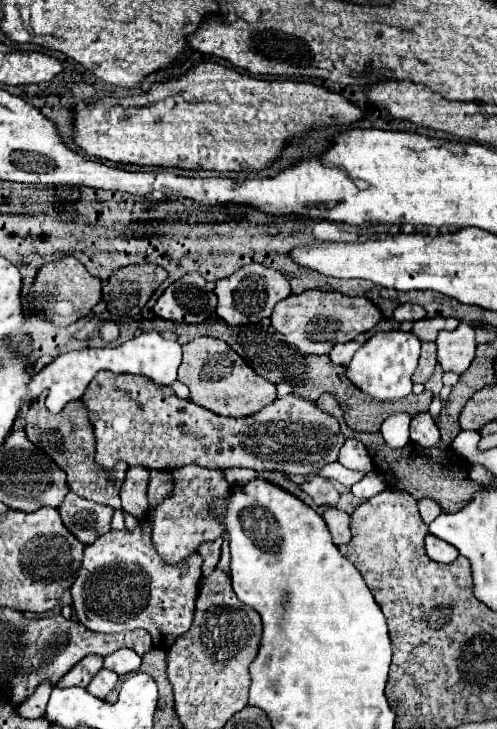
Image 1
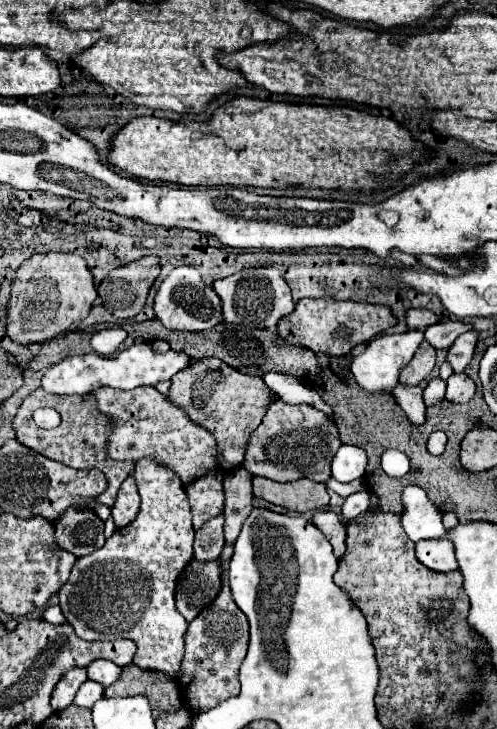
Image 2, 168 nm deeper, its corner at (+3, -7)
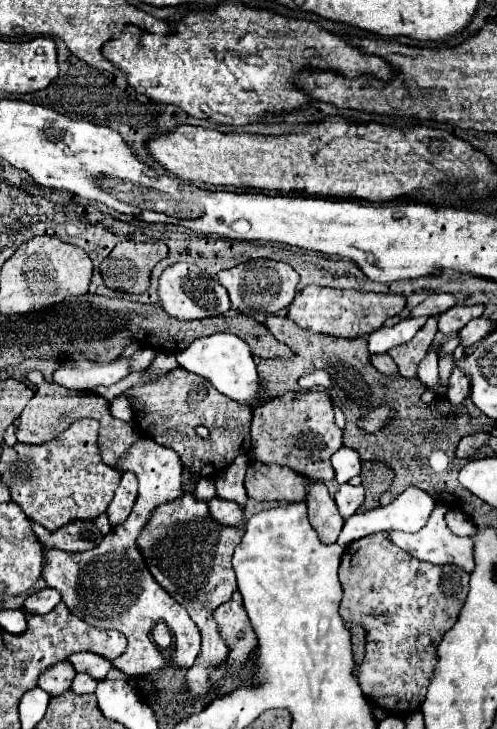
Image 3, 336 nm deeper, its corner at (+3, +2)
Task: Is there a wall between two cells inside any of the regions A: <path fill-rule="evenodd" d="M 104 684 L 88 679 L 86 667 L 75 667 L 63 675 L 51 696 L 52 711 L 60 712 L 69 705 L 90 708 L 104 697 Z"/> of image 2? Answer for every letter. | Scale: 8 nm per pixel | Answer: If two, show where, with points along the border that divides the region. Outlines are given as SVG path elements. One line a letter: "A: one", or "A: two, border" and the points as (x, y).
A: two, border (88, 679), (74, 695), (72, 704)

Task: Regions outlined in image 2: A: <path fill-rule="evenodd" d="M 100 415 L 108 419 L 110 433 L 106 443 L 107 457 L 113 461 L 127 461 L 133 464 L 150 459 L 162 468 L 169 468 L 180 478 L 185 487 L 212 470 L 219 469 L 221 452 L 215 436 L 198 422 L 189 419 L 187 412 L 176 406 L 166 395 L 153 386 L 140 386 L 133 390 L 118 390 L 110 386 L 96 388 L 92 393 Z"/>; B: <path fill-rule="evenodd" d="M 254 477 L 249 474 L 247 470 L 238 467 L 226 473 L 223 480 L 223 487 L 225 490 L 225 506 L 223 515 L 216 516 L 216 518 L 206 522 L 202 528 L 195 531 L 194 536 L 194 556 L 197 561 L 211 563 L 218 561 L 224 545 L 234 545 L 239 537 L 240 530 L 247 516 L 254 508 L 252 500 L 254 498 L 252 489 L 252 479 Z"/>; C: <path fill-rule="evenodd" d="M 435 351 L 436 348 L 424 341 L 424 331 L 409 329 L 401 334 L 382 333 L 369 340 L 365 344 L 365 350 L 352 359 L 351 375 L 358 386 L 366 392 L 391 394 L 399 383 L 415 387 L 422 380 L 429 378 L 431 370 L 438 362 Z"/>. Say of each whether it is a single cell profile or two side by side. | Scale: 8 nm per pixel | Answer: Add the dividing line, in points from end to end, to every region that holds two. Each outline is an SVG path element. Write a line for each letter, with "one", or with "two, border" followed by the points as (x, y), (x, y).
A: one
B: two, border (223, 515), (223, 538), (226, 544)
C: two, border (423, 340), (409, 362), (400, 371), (398, 379), (400, 382)

